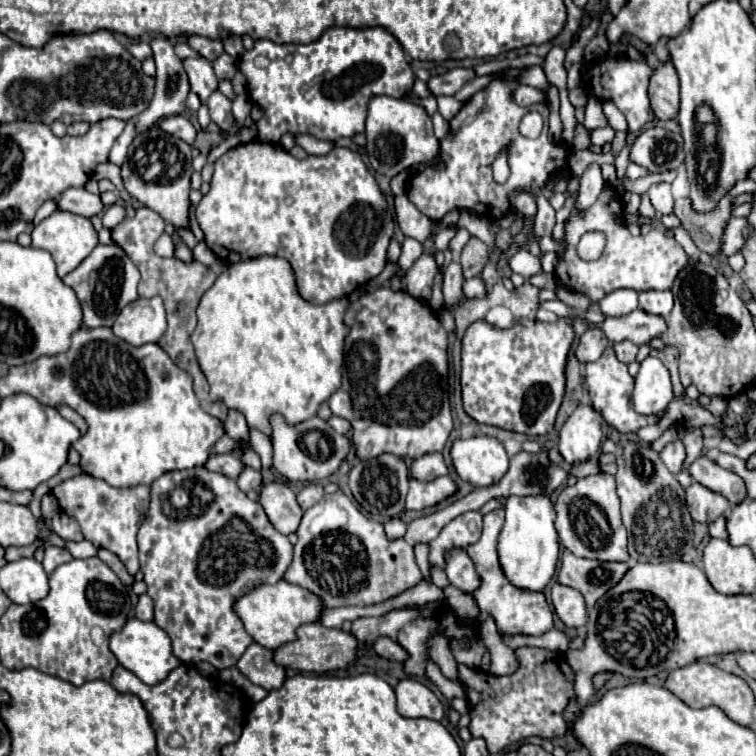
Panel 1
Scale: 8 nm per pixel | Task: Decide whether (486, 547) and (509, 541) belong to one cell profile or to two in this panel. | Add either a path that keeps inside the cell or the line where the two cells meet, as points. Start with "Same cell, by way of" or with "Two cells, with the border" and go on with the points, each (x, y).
Two cells, with the border (503, 507), (505, 510), (505, 524), (497, 541), (497, 555), (499, 556), (501, 567), (504, 569), (504, 574), (518, 588), (543, 592)

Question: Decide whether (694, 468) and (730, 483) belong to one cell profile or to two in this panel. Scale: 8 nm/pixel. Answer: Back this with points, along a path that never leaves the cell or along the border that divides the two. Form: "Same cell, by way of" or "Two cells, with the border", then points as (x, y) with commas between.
Same cell, by way of (712, 480)

